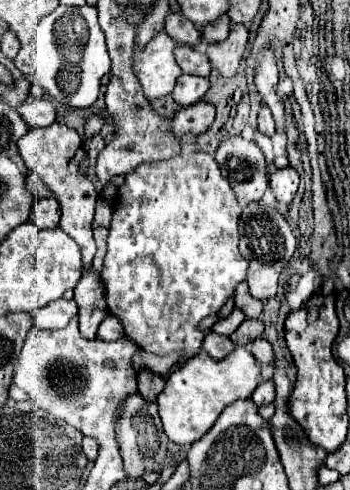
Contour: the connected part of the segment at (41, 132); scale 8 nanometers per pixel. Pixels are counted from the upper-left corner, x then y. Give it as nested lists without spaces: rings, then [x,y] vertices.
[[[54,123],[46,129],[28,129],[28,133],[18,141],[18,151],[26,167],[38,173],[44,179],[46,187],[52,191],[52,195],[58,199],[62,209],[60,227],[80,245],[84,267],[92,267],[92,257],[96,253],[96,243],[92,237],[92,219],[98,201],[98,191],[94,189],[92,181],[82,169],[82,161],[86,159],[82,137],[78,135],[76,129],[64,123]]]

